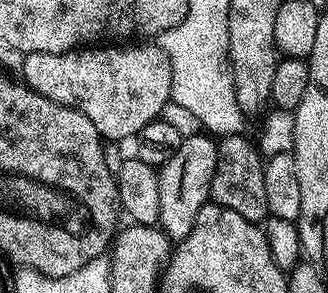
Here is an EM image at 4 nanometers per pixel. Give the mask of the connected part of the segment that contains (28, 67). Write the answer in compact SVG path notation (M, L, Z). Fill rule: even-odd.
M131 42L126 46L83 46L78 50L53 54L28 52L23 58L21 80L37 94L85 114L85 118L97 126L100 137L107 142L124 142L138 137L145 125L160 119L162 107L171 100L169 58L167 51L155 42Z

